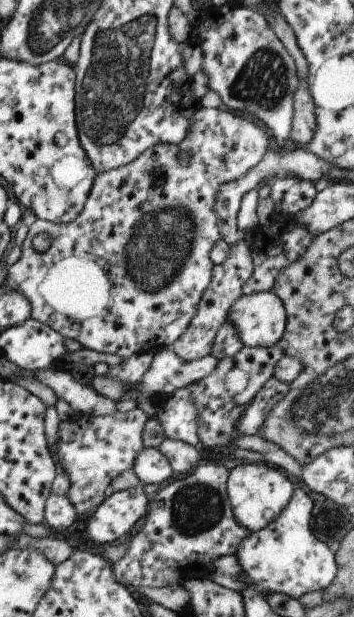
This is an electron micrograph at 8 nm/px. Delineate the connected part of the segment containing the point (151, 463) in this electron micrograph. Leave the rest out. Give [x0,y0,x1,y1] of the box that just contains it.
[132,447,173,484]

